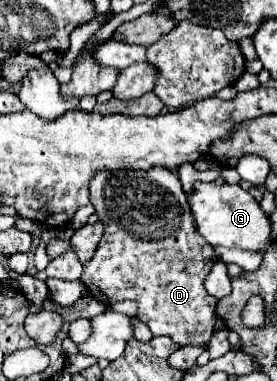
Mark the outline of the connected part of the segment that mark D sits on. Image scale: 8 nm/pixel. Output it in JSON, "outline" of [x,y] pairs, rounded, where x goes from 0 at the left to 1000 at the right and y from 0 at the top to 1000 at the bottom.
{"outline":[[[357,449],[321,480],[321,517],[365,585],[379,591],[372,627],[336,680],[300,696],[292,717],[292,738],[321,753],[329,774],[379,801],[480,785],[502,795],[495,837],[516,843],[552,879],[603,879],[653,911],[747,906],[769,879],[762,827],[776,822],[783,785],[740,764],[733,738],[783,675],[769,648],[733,633],[697,585],[675,512],[661,512],[639,449]]]}

